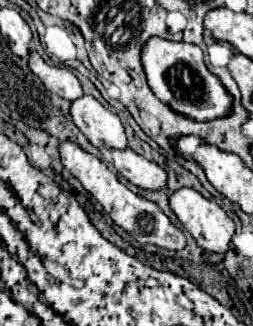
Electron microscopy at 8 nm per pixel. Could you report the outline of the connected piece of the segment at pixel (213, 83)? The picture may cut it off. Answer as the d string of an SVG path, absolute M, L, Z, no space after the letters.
M154 36L142 46L140 60L142 60L144 74L148 78L148 86L172 110L198 122L214 120L216 116L228 114L232 96L226 92L222 82L206 68L204 54L196 44L172 42Z

